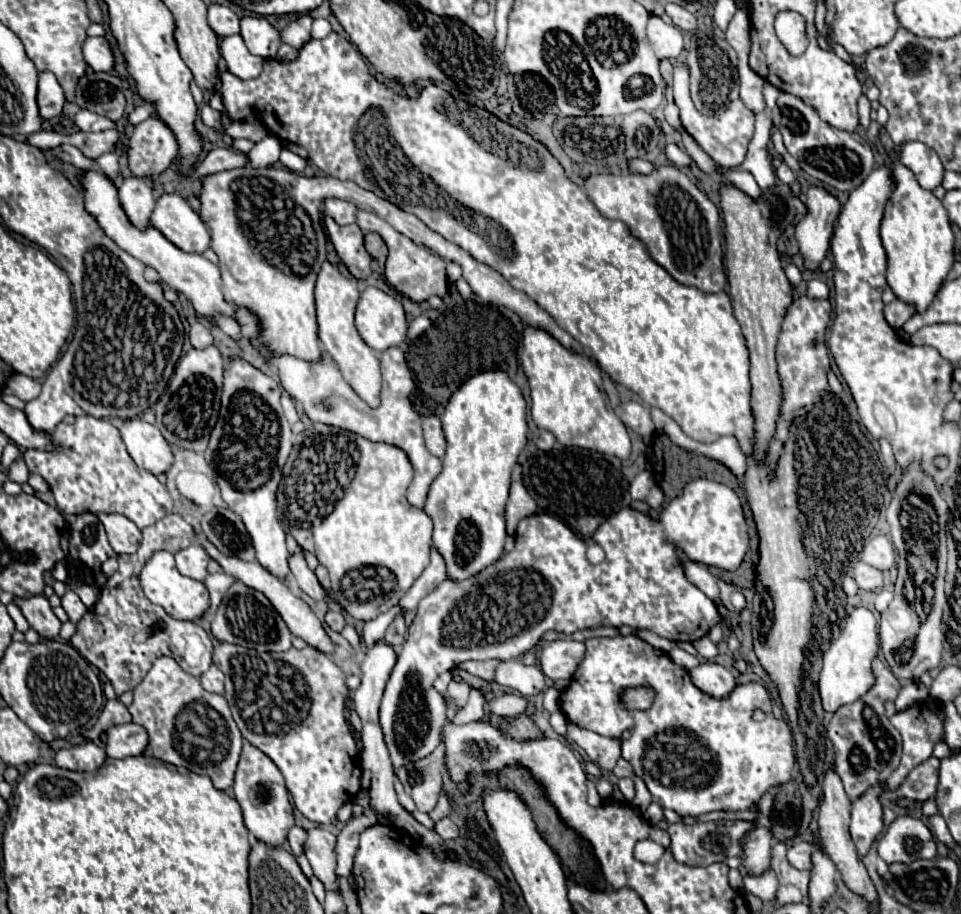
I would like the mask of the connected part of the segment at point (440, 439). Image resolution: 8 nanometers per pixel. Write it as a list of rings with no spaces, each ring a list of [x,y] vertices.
[[[426,416],[424,422],[422,422],[422,428],[424,428],[424,440],[426,440],[426,448],[442,458],[444,456],[444,450],[446,450],[446,440],[444,440],[444,432],[442,432],[442,424],[440,424],[440,418],[438,416]]]

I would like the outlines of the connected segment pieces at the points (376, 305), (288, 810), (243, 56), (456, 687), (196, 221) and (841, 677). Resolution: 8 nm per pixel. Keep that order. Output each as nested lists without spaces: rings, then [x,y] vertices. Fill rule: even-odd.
[[[368,286],[356,304],[356,330],[378,352],[402,344],[408,330],[402,304],[390,294]]]
[[[244,742],[236,778],[234,778],[234,794],[236,802],[242,808],[244,824],[248,832],[264,842],[268,848],[280,848],[286,842],[286,834],[290,832],[290,826],[294,826],[294,806],[288,798],[288,788],[284,784],[282,772],[276,768],[276,764],[258,748],[254,748],[250,742]]]
[[[240,34],[226,36],[220,42],[220,54],[224,56],[228,70],[234,76],[242,78],[242,80],[256,78],[262,72],[262,62],[264,60],[248,52],[248,48],[246,48],[246,44],[244,44],[244,40],[242,40]]]
[[[450,682],[450,686],[448,686],[448,696],[454,700],[454,704],[458,706],[458,708],[462,708],[464,704],[466,704],[466,700],[468,700],[468,694],[470,694],[470,686],[466,684],[466,682]]]
[[[176,194],[160,196],[150,222],[184,252],[204,254],[210,248],[210,234],[200,216],[188,206],[184,198]]]
[[[856,608],[848,618],[840,636],[830,644],[824,654],[824,666],[818,680],[818,690],[822,698],[822,708],[826,712],[836,712],[844,704],[852,704],[874,684],[872,658],[878,654],[878,620],[866,608]]]

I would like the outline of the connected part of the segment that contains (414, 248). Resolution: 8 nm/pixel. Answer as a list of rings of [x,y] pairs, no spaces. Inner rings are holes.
[[[358,212],[358,222],[356,222],[364,232],[376,232],[388,246],[388,260],[386,260],[386,270],[384,276],[386,280],[404,296],[408,296],[414,302],[424,302],[430,296],[444,296],[448,292],[448,278],[446,278],[446,260],[440,256],[432,254],[428,248],[414,244],[410,238],[404,234],[396,232],[388,222],[378,218],[372,212]]]

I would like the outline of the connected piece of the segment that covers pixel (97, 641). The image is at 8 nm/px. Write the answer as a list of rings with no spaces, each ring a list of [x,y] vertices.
[[[170,514],[162,520],[158,520],[156,524],[148,526],[142,530],[142,544],[138,548],[138,552],[134,554],[124,554],[124,556],[118,556],[118,570],[112,578],[108,578],[108,582],[102,586],[102,592],[100,592],[100,598],[98,602],[86,612],[86,616],[78,622],[78,632],[72,636],[70,644],[94,666],[98,666],[100,672],[106,674],[106,678],[112,682],[114,690],[116,690],[116,696],[124,694],[126,690],[134,690],[138,686],[138,682],[142,682],[142,678],[146,676],[146,672],[150,670],[150,666],[154,664],[156,658],[160,656],[170,656],[174,658],[180,668],[188,674],[194,674],[194,676],[200,676],[202,672],[206,672],[212,664],[212,640],[210,636],[194,622],[184,622],[184,620],[174,620],[172,616],[166,614],[166,610],[162,606],[154,606],[142,592],[140,588],[140,570],[142,566],[146,564],[146,560],[158,552],[158,550],[164,550],[168,548],[168,552],[176,554],[178,550],[184,550],[186,546],[192,546],[196,542],[196,528],[186,522],[180,514]]]

